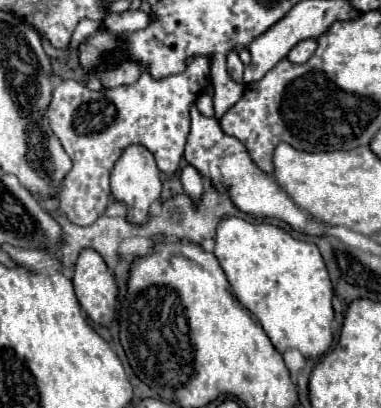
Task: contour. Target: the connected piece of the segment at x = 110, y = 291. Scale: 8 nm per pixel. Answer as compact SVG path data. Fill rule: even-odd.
M83 249L75 263L73 287L81 309L101 325L113 321L117 285L115 277L97 251Z

